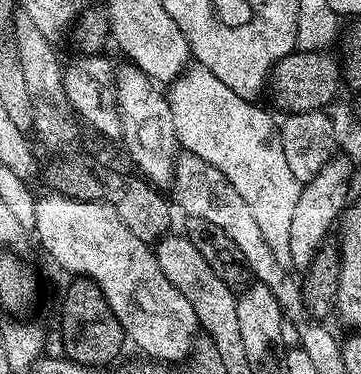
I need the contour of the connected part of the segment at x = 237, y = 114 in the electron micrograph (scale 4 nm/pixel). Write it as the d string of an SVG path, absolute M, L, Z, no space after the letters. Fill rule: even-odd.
M193 63L186 68L185 72L180 75L168 86L167 96L169 106L171 107L171 119L175 119L175 135L177 136L177 144L182 150L195 154L199 159L203 159L207 163L211 163L211 167L215 167L230 183L235 187L235 191L239 191L239 195L247 203L247 207L251 207L251 215L255 215L255 223L259 223L259 231L263 231L263 239L267 239L267 247L271 247L271 251L282 263L288 262L289 248L291 247L291 219L295 212L295 203L299 203L299 195L301 194L302 182L295 179L295 175L291 175L291 166L287 163L287 158L283 155L283 143L279 132L278 122L273 122L273 117L265 109L260 109L260 104L243 99L239 95L235 95L235 91L231 91L231 87L227 87L227 83L222 83L220 79L215 79L215 75L211 75L211 71L207 71L207 67Z

